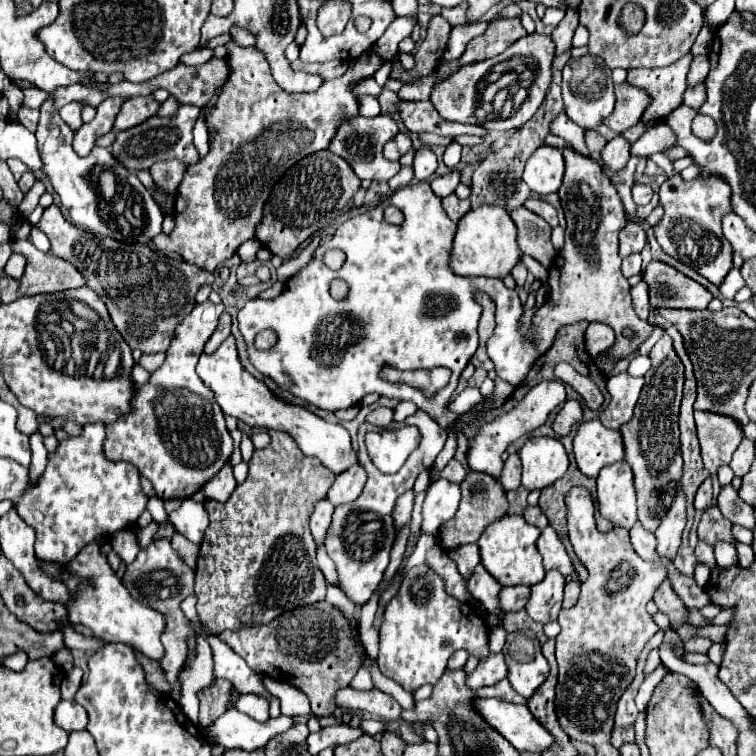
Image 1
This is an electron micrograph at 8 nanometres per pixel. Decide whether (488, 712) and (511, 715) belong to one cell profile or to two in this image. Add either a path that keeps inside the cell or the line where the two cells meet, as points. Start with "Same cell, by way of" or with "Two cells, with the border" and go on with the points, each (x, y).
Same cell, by way of (499, 712)

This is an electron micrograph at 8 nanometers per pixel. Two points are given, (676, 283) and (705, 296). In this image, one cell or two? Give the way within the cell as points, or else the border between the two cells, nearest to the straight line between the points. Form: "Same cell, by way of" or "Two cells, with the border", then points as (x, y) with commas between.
Same cell, by way of (690, 293)

